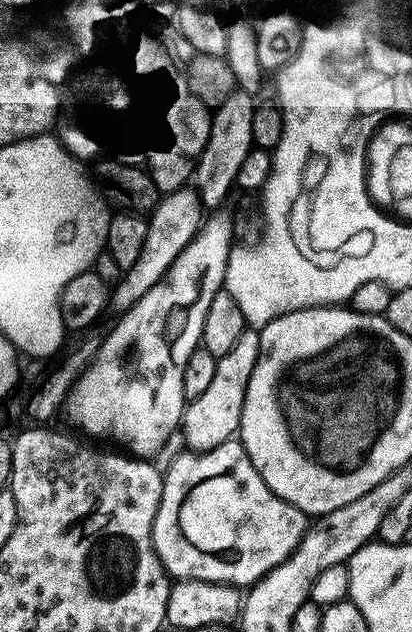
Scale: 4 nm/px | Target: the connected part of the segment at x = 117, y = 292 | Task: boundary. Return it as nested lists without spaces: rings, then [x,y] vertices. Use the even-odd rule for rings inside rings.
[[[185,188],[173,194],[163,195],[148,220],[148,236],[138,263],[123,275],[110,294],[111,305],[126,312],[144,298],[146,292],[163,281],[168,269],[178,256],[191,244],[202,225],[202,203],[197,191]]]

